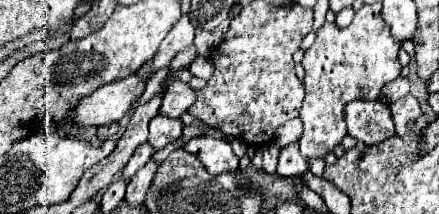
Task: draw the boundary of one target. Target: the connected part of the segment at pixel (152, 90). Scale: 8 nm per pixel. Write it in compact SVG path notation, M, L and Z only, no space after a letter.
M164 67L154 74L148 82L143 95L140 97L139 103L146 103L151 97L153 97L153 95L156 95L159 92L160 83L167 76L169 71L170 67Z

